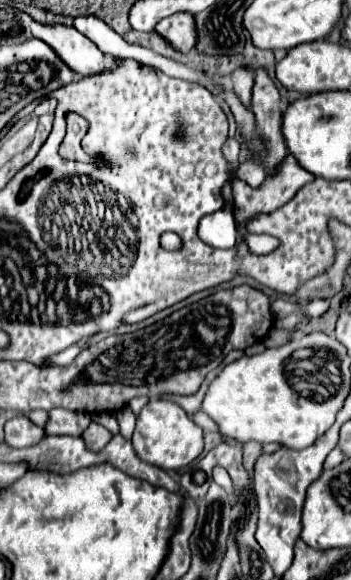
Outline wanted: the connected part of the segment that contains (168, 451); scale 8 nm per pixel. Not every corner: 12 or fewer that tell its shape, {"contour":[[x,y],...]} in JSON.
{"contour":[[175,402],[137,416],[135,454],[179,470],[203,452],[203,432]]}

